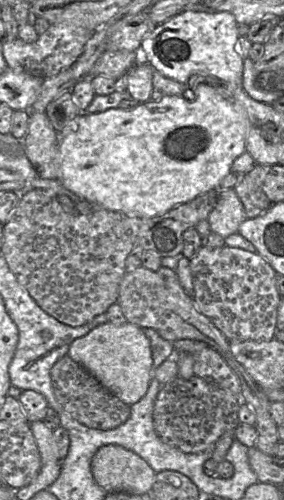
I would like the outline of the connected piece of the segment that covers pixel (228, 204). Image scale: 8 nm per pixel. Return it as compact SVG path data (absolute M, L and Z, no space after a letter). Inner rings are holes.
M219 190L218 200L207 218L211 230L226 238L237 233L240 224L246 219L242 202L235 190Z

